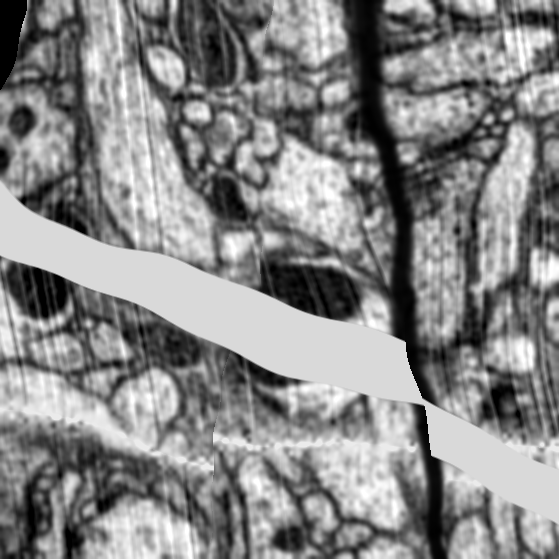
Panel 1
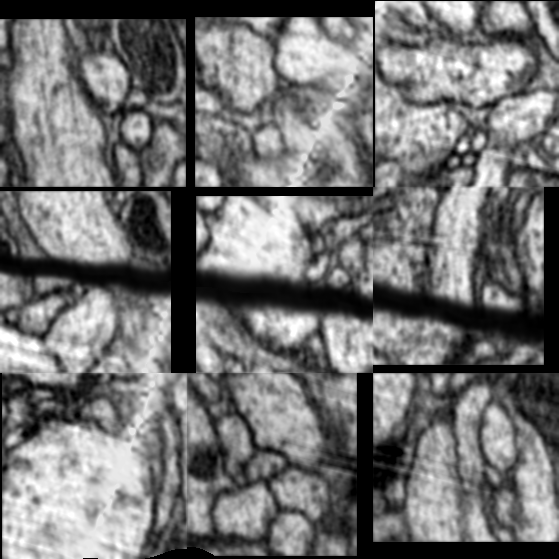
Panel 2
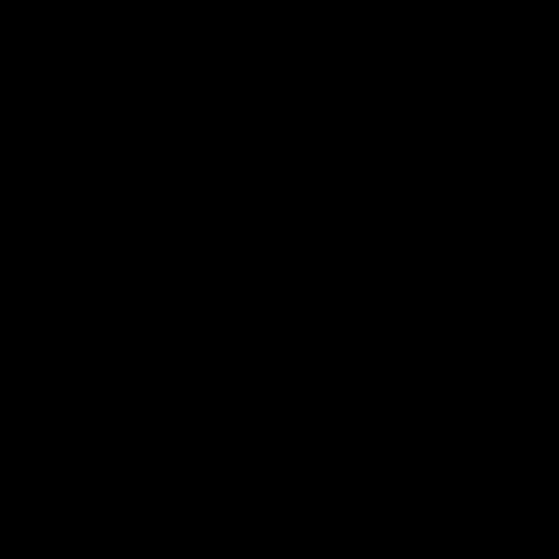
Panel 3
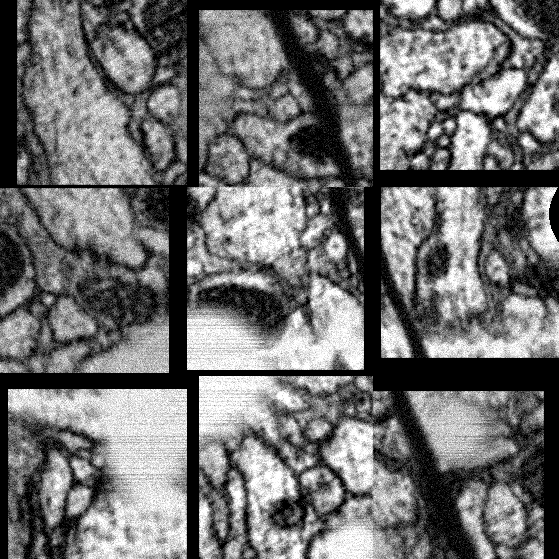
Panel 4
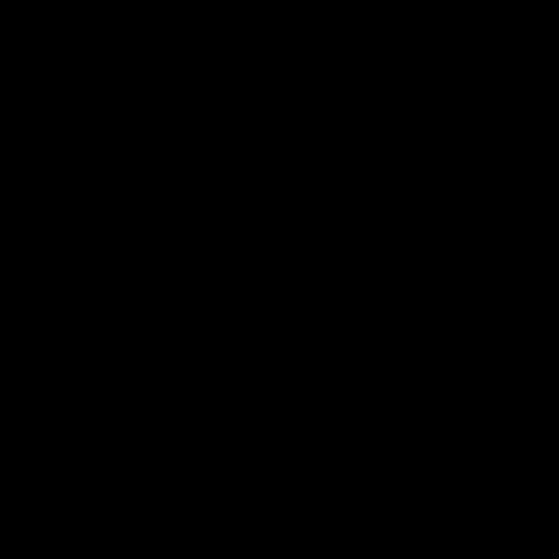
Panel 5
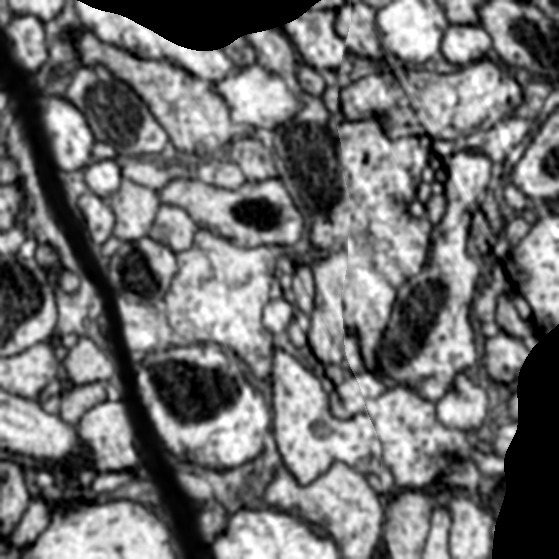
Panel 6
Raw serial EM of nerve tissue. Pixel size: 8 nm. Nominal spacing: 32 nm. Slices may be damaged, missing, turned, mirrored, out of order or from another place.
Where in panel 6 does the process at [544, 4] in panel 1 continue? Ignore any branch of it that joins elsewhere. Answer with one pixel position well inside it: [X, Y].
[462, 44]

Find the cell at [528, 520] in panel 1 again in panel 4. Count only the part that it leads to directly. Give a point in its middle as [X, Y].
[507, 520]

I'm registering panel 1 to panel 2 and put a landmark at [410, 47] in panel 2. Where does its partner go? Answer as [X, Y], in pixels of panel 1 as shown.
[413, 45]

